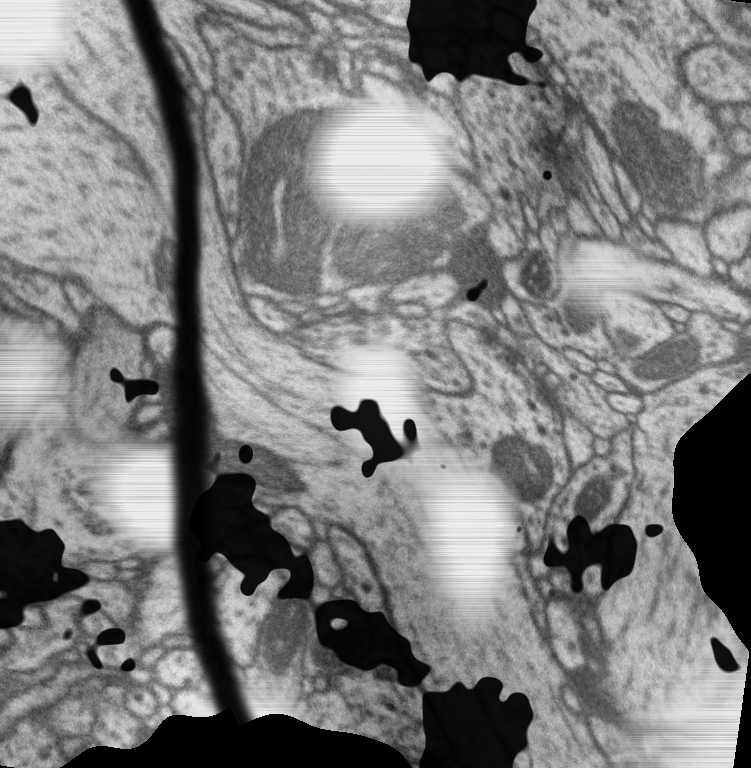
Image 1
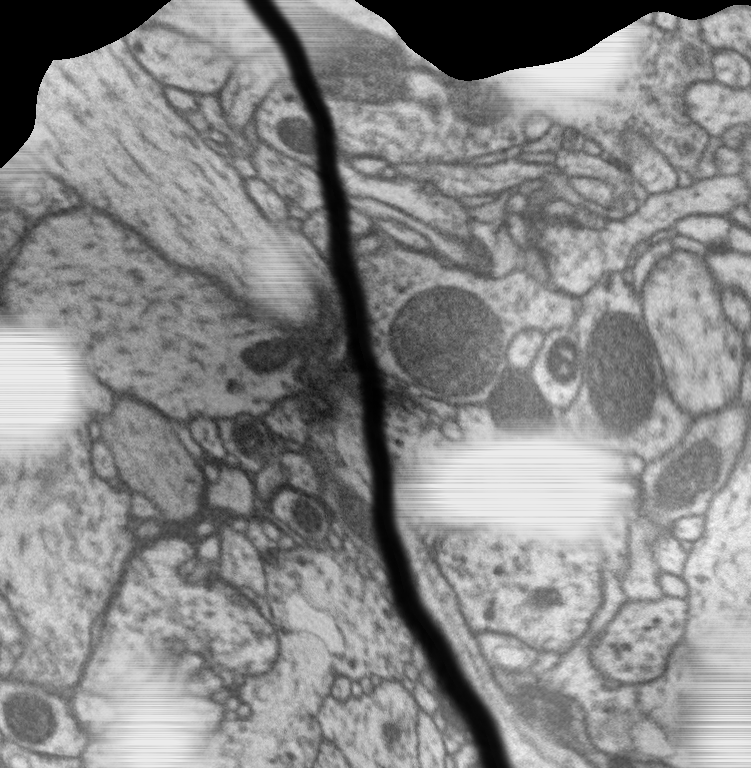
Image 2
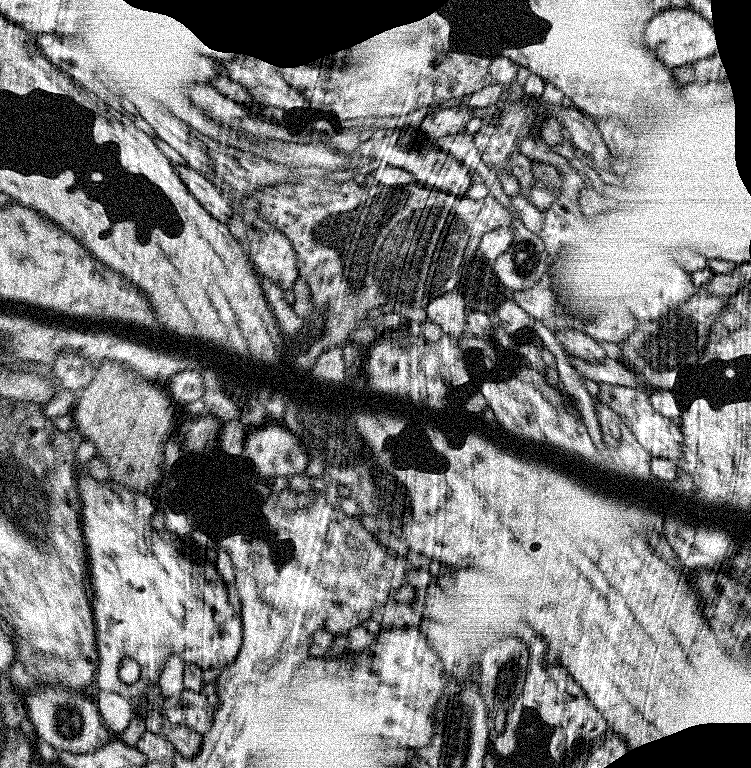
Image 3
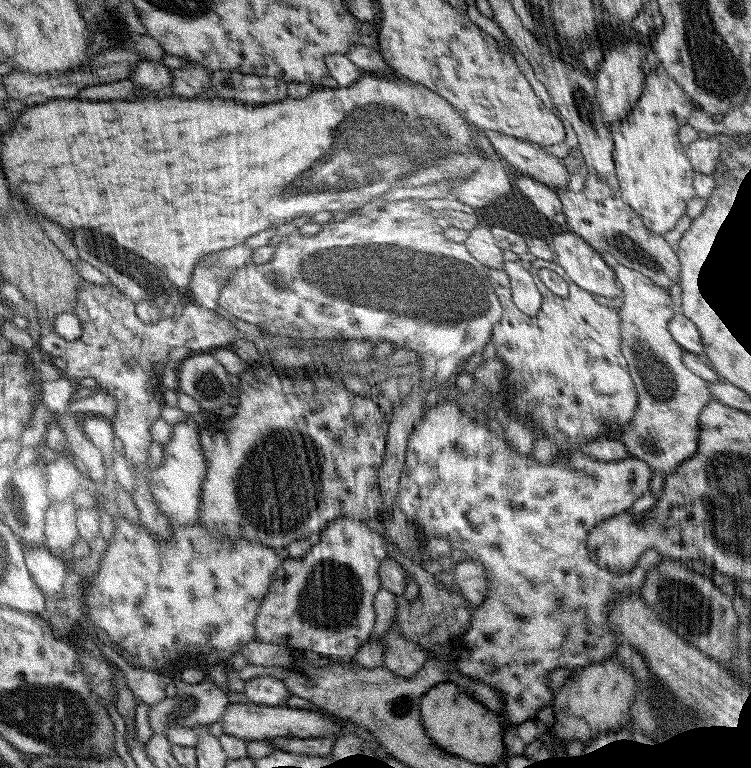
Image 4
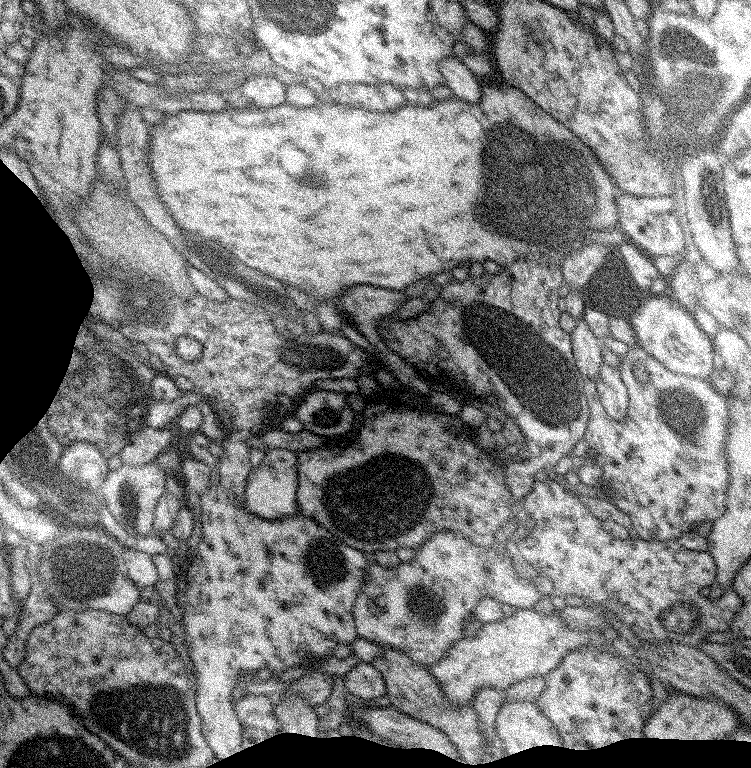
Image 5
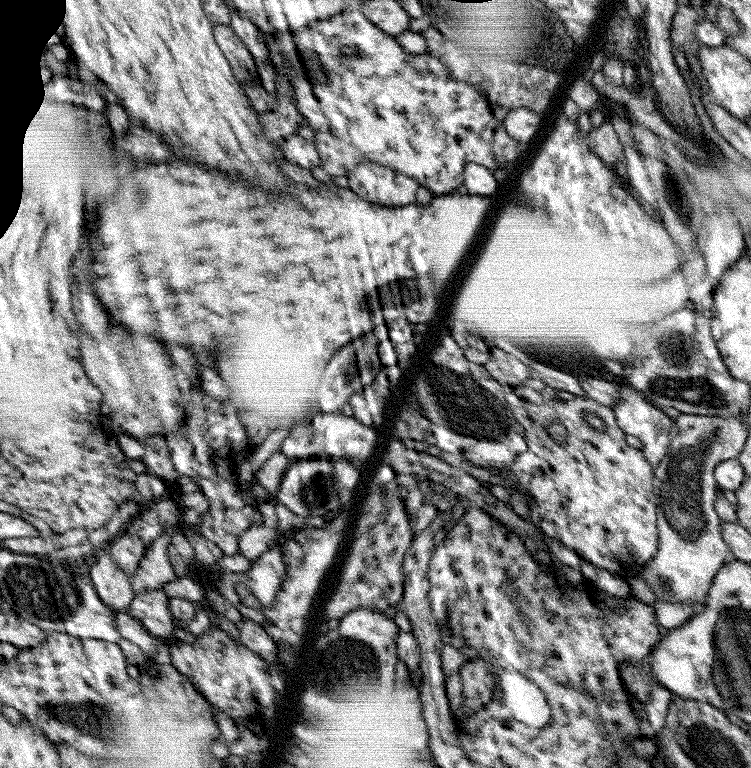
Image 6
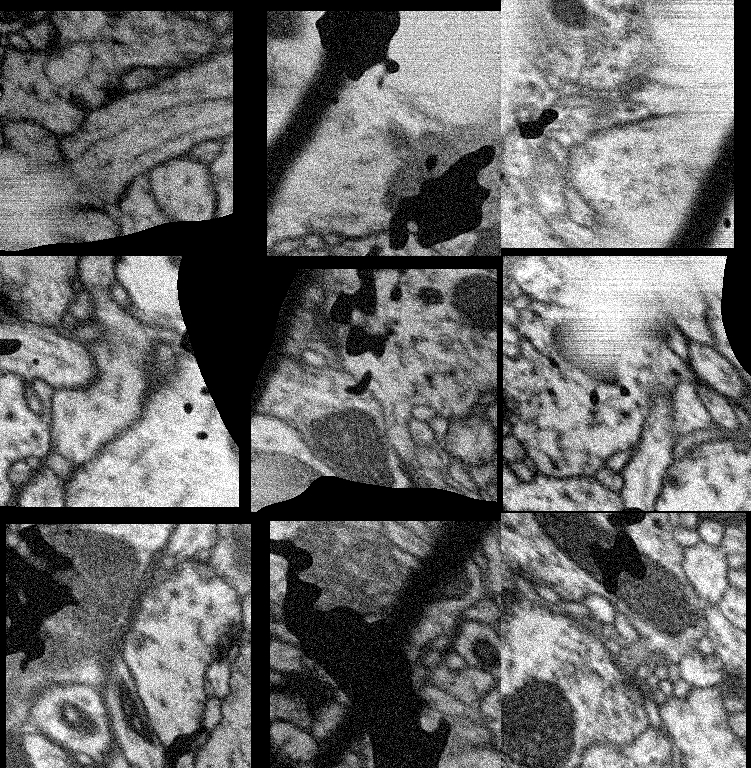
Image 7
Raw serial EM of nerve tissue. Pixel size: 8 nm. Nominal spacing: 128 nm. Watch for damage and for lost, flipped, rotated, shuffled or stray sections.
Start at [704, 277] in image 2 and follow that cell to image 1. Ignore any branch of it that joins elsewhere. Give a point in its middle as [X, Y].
[636, 323]

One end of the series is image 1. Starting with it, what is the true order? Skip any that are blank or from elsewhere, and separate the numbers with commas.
1, 3, 2, 6, 4, 5, 7

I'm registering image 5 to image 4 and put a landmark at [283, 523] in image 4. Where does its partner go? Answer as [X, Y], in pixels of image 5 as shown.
[371, 536]

